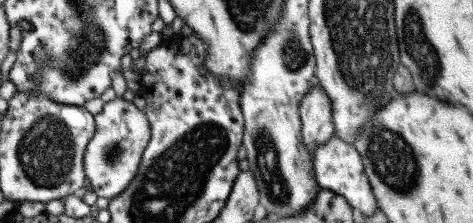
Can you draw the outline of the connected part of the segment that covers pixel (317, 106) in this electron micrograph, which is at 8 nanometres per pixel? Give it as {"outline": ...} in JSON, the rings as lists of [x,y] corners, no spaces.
{"outline":[[[312,84],[310,93],[301,102],[301,118],[305,144],[313,161],[313,149],[327,142],[335,131],[331,102],[320,85]]]}

